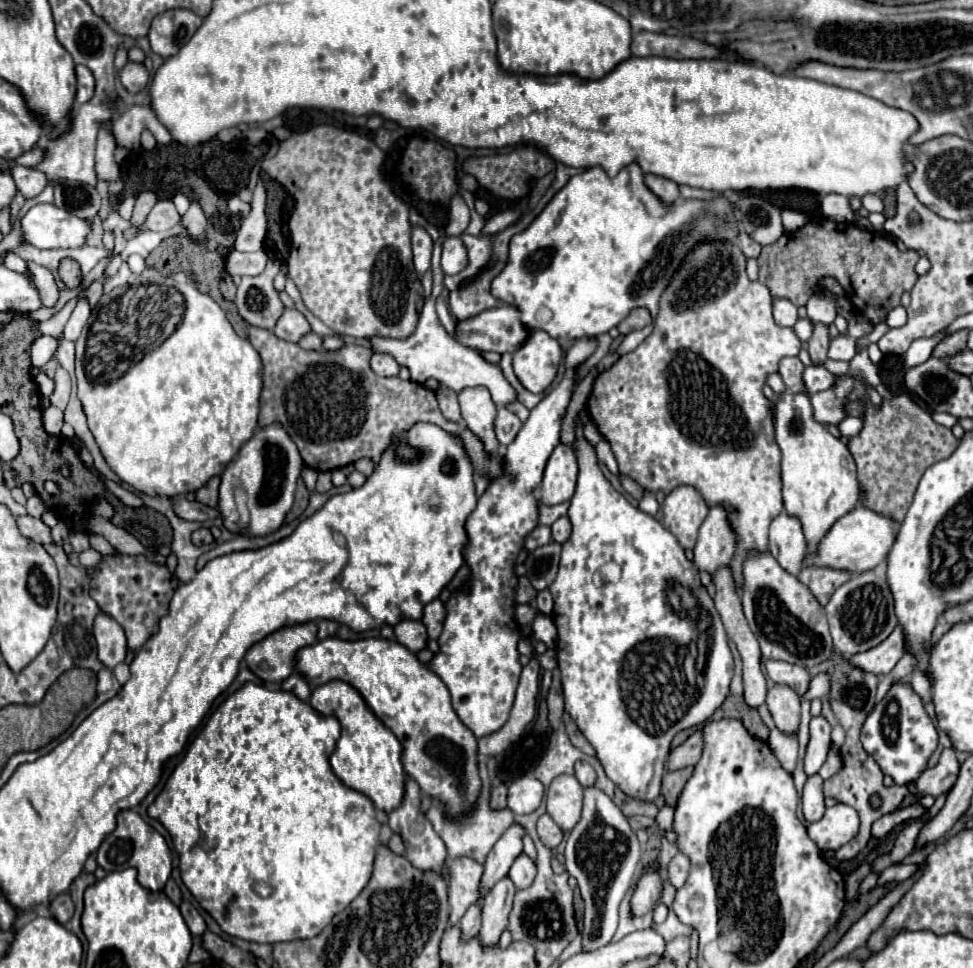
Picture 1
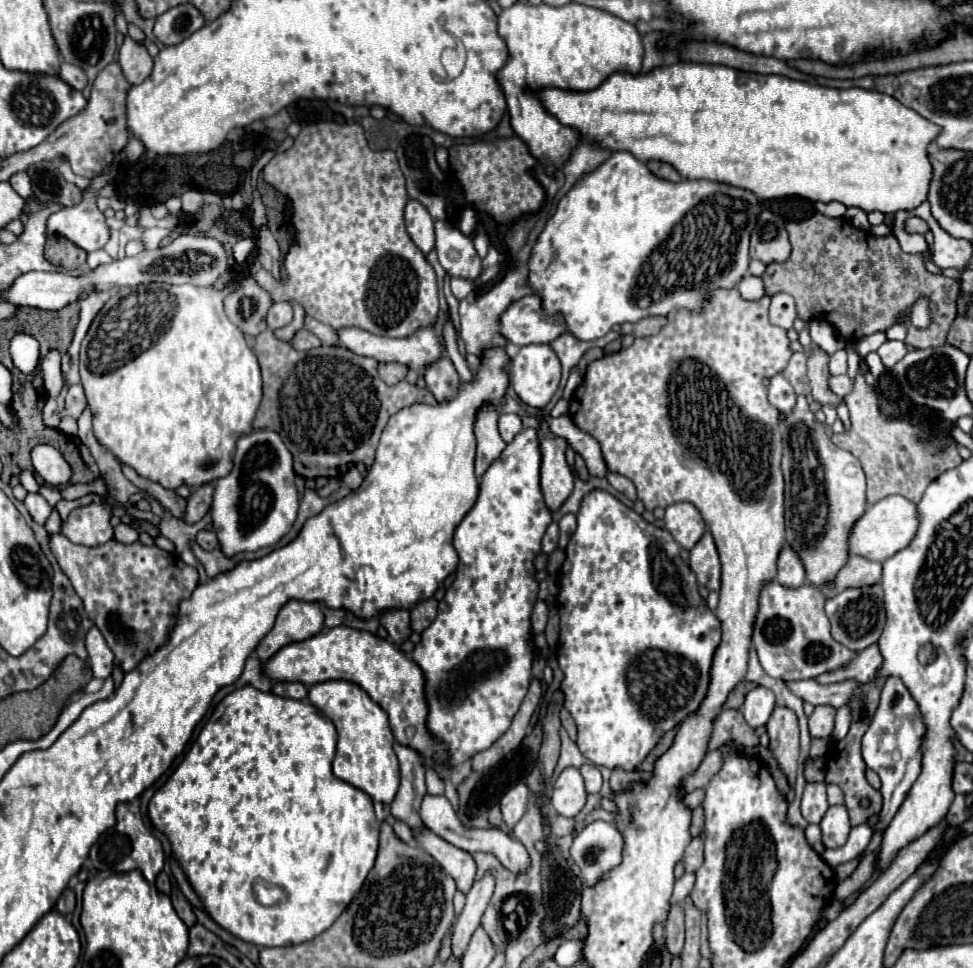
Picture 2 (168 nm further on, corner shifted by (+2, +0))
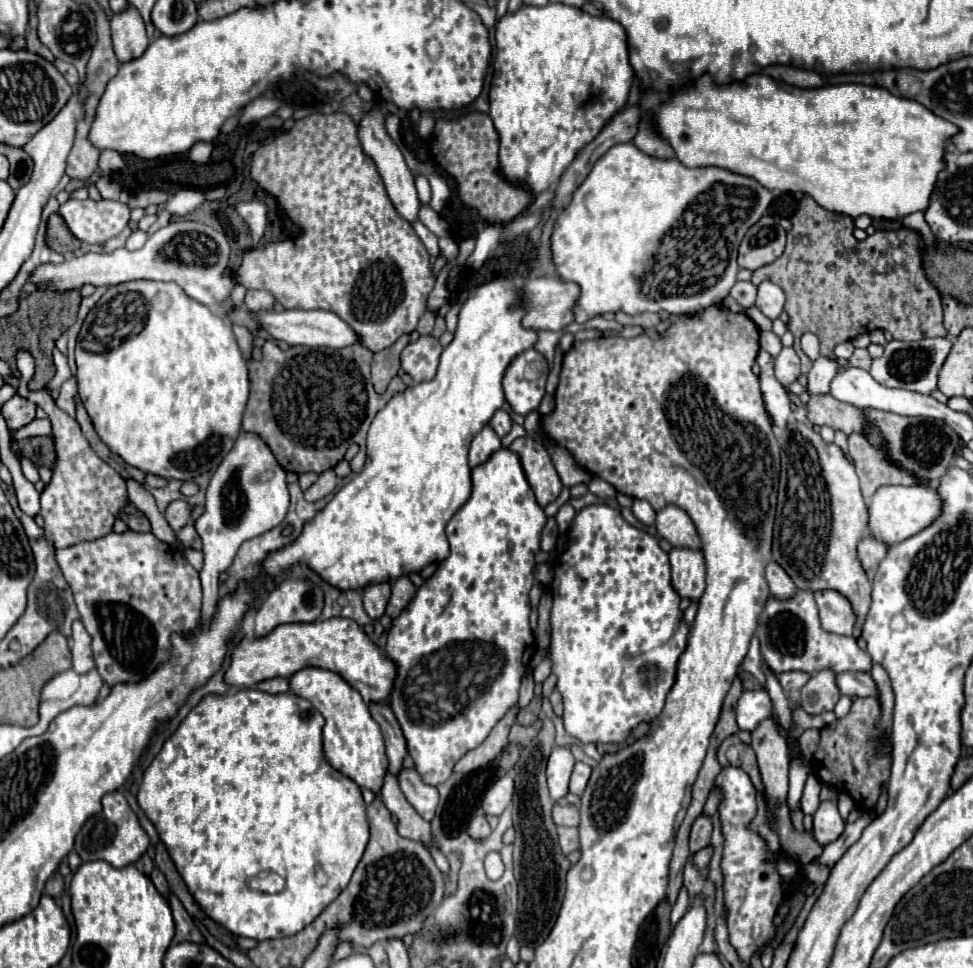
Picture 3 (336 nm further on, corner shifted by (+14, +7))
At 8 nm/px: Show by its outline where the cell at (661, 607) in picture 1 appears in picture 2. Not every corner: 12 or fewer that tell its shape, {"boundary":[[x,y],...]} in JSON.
{"boundary":[[607,491],[561,567],[557,661],[595,765],[701,705],[715,613]]}

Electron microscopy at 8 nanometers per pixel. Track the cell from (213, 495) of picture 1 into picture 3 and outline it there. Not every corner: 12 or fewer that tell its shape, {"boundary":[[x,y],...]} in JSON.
{"boundary":[[175,500],[165,510],[165,520],[175,532],[191,520],[191,504]]}

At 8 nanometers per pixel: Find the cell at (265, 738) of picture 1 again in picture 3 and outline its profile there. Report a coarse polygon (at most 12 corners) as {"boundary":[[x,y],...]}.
{"boundary":[[293,692],[205,696],[137,802],[191,896],[283,938],[366,804]]}

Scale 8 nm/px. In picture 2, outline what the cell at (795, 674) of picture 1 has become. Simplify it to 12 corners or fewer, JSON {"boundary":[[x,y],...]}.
{"boundary":[[815,679],[787,683],[803,701],[843,707],[861,685],[845,679],[821,685]]}

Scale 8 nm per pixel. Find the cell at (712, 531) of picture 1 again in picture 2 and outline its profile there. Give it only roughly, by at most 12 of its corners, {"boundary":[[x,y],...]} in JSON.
{"boundary":[[711,533],[691,549],[697,583],[719,591],[721,563]]}

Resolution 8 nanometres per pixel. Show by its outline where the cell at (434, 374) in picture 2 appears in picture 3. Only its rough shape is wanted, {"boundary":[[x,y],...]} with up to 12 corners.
{"boundary":[[421,336],[401,352],[401,368],[415,384],[433,380],[443,348]]}

